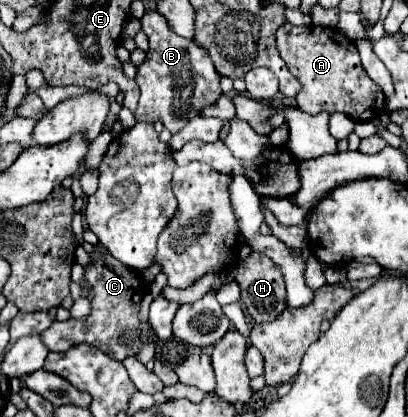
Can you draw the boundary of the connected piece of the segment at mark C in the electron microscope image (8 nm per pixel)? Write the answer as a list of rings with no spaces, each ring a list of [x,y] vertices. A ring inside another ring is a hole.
[[[93,254],[93,258],[95,264],[85,268],[85,278],[93,286],[93,300],[91,300],[93,312],[85,320],[75,320],[75,318],[69,318],[65,322],[55,320],[51,328],[47,328],[41,334],[41,340],[49,348],[49,352],[67,352],[73,344],[87,342],[91,346],[101,348],[115,360],[135,356],[149,334],[149,324],[141,324],[137,318],[141,298],[143,294],[147,294],[147,284],[141,280],[141,274],[137,270],[123,266],[111,256],[101,260],[97,254]]]

